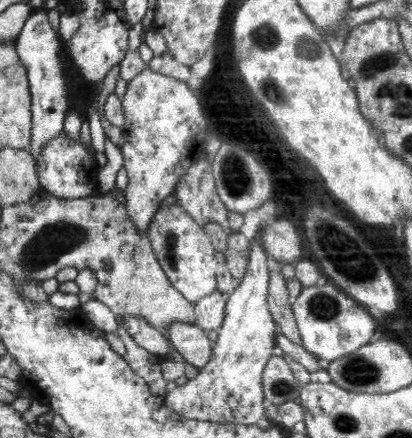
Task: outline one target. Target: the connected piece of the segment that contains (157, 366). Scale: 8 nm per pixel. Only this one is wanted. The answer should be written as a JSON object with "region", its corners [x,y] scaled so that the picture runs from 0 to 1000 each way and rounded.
{"region":[[[291,719],[284,721],[286,740],[282,763],[303,785],[301,817],[306,826],[325,842],[325,849],[342,858],[357,874],[364,895],[374,906],[400,904],[403,865],[393,854],[391,826],[398,817],[359,804],[299,753],[296,737],[289,735]]]}

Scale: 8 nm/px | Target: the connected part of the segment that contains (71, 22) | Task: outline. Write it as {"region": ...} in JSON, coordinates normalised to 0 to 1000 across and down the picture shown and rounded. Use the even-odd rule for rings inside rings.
{"region":[[[112,21],[85,23],[73,39],[63,41],[53,68],[34,89],[34,96],[41,96],[44,130],[63,151],[75,192],[78,297],[73,301],[78,301],[78,315],[73,315],[73,331],[66,338],[87,370],[102,333],[109,333],[121,315],[133,313],[153,297],[160,251],[165,251],[165,228],[160,226],[165,203],[160,203],[163,192],[146,126],[155,119],[155,96],[167,94],[192,66],[194,50],[189,34],[155,30],[143,41],[143,71],[133,75],[117,48],[114,30]]]}

